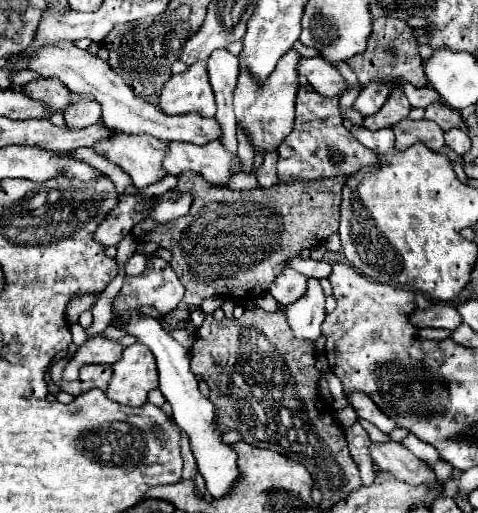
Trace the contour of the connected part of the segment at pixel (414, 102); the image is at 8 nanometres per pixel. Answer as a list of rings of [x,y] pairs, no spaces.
[[[404,82],[404,84],[398,84],[402,90],[404,90],[404,94],[406,94],[406,98],[410,100],[410,106],[418,106],[418,108],[426,108],[426,106],[430,106],[430,104],[434,104],[434,102],[444,102],[444,100],[440,100],[440,94],[436,94],[436,90],[434,88],[414,88],[412,84],[408,84],[408,82]]]

